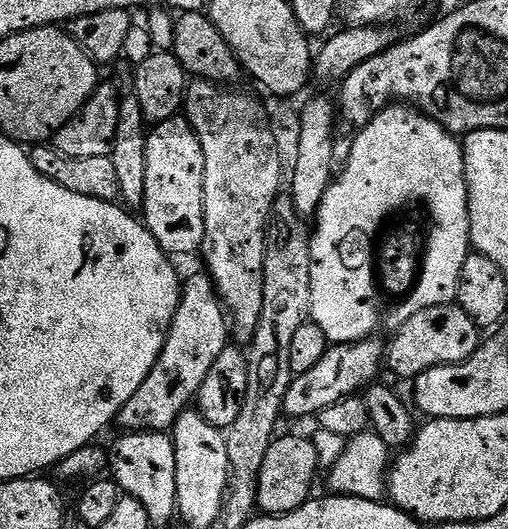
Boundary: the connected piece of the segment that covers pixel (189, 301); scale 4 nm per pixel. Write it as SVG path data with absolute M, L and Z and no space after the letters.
M207 273L201 275L192 275L183 280L180 289L180 304L174 313L174 321L168 330L166 345L162 349L162 353L158 357L158 361L154 365L154 369L150 369L150 377L146 377L146 381L142 381L142 389L138 389L138 393L134 393L134 397L130 397L130 401L126 401L126 405L119 411L115 417L115 426L120 426L119 429L124 433L139 433L141 431L159 431L161 433L171 432L172 426L178 421L178 417L182 417L182 413L189 410L197 402L200 390L202 389L202 381L206 381L206 373L210 373L210 369L214 366L214 361L218 361L218 357L222 354L222 349L230 346L230 319L224 309L224 304L220 302L219 295L216 294L216 287L212 284L212 277Z

